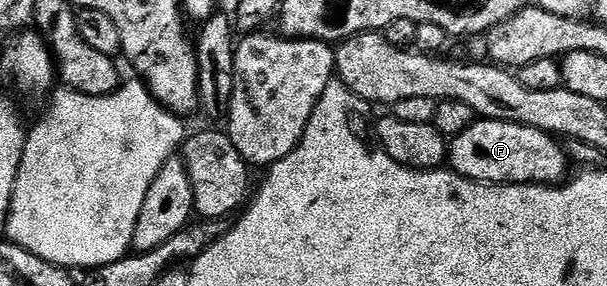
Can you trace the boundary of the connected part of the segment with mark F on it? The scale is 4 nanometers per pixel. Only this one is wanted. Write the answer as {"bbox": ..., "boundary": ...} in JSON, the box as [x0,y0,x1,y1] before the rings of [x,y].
{"bbox":[448,119,568,185],"boundary":[[[476,119],[449,142],[448,165],[469,181],[487,185],[546,185],[561,182],[567,176],[568,158],[551,134],[536,127]]]}

